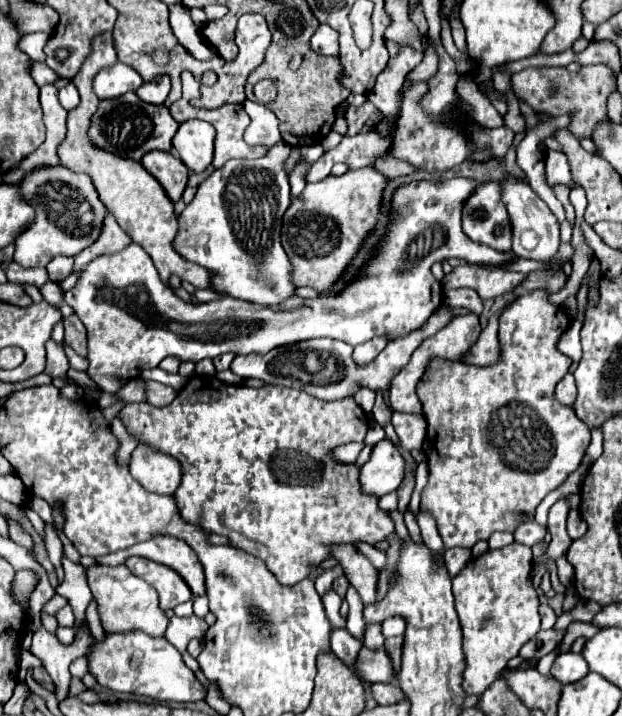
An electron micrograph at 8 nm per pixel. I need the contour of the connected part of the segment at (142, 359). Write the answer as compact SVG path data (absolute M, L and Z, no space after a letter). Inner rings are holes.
M452 178L442 184L430 180L414 180L398 186L392 194L394 208L388 214L386 232L378 242L378 250L372 258L368 258L362 264L354 280L348 282L344 290L338 294L320 294L314 300L292 296L290 310L274 310L238 298L222 298L206 304L186 304L160 280L158 270L152 264L152 258L138 244L128 244L126 248L114 254L102 254L94 258L88 266L84 266L76 286L62 294L64 302L74 308L76 316L86 326L88 374L104 392L114 394L120 390L120 384L114 382L118 376L128 380L136 378L142 370L156 368L166 356L198 362L202 358L216 358L224 352L266 354L272 348L296 344L310 338L334 338L358 346L376 336L386 336L388 340L406 336L422 328L424 322L432 316L432 312L442 304L442 286L430 272L430 266L434 262L440 262L444 258L462 258L462 254L468 254L468 262L478 266L506 266L514 260L510 252L496 252L490 246L472 242L462 232L462 200L470 196L474 184L478 182L466 178Z

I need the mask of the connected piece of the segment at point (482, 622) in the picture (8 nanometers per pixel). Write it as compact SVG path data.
M512 542L510 546L486 550L482 556L472 558L452 578L456 612L462 626L462 652L466 658L466 670L462 672L462 690L466 696L480 696L500 678L508 660L518 656L520 648L540 630L540 600L530 578L532 568L532 548Z

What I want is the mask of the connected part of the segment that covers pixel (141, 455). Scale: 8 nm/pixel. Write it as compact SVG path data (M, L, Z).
M136 446L130 460L130 474L148 492L168 496L176 492L182 470L172 456L148 450L146 446Z

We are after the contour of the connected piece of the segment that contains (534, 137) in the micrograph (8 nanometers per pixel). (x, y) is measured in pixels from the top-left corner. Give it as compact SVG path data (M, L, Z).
M565 114L553 117L549 121L538 124L535 128L528 128L526 136L522 138L522 142L516 146L516 154L518 154L518 164L520 168L526 172L528 176L528 184L534 188L534 192L548 204L548 208L552 210L552 214L558 218L558 222L564 222L564 208L558 202L558 198L554 196L552 188L548 188L546 184L546 170L544 170L544 156L538 150L538 144L551 136L552 131L556 128L565 128L571 121L571 114Z

